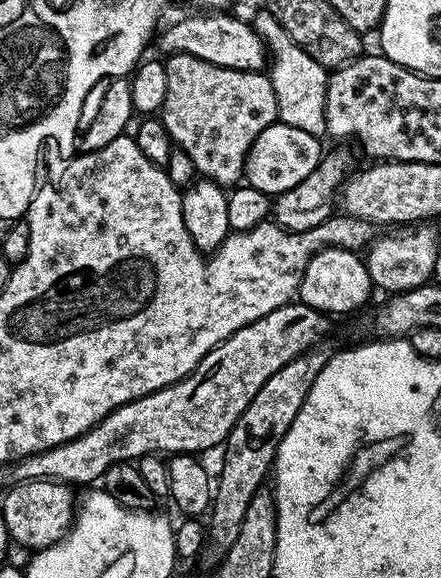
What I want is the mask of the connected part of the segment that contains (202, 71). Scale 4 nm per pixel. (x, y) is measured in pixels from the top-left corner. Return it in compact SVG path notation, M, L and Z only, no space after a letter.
M174 52L164 61L167 76L166 98L162 102L159 118L170 139L178 149L191 158L196 171L204 179L213 180L222 186L233 186L245 175L245 159L251 150L251 142L267 130L267 126L278 123L275 90L270 77L264 71L244 72L215 66L195 58L191 54Z

